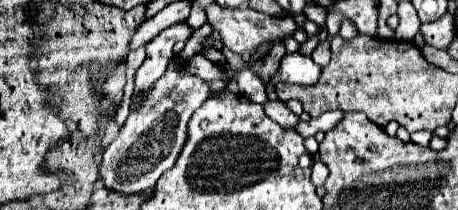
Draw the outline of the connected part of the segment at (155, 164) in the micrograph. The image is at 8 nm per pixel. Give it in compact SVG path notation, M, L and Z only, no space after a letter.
M173 52L165 74L137 98L135 110L129 112L117 138L101 154L101 180L105 188L135 194L153 190L161 174L175 166L183 144L187 142L187 124L191 114L211 96L209 82L189 74L185 64L175 66L179 52Z

